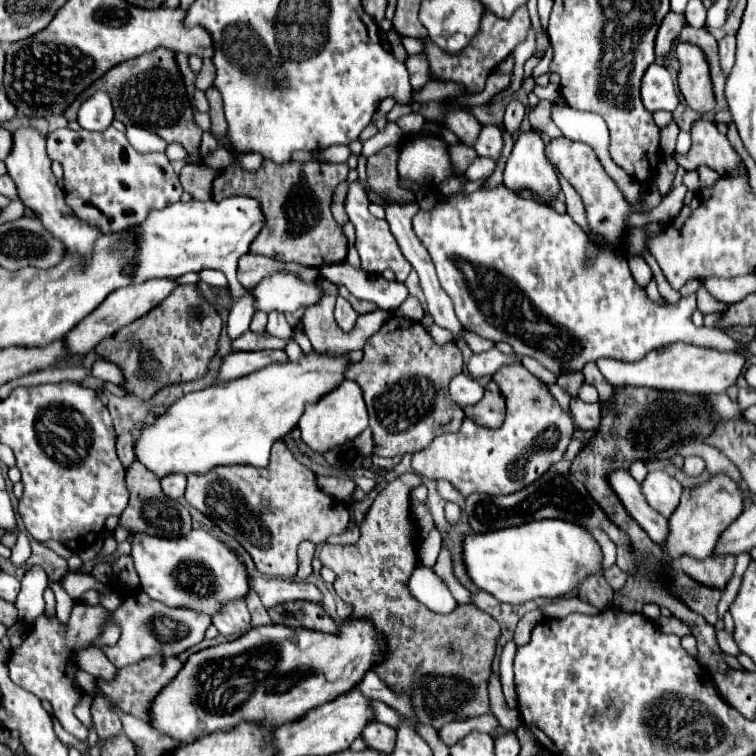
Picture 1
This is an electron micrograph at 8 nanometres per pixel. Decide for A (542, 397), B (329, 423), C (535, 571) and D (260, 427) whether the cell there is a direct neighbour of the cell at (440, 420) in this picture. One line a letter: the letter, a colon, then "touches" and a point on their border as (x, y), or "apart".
A: touches (438, 435)
B: touches (362, 397)
C: apart
D: touches (345, 370)

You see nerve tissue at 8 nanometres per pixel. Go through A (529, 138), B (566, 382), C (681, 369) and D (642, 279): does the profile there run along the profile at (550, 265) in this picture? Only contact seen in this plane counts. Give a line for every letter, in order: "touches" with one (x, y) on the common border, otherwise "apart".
A: touches (509, 188)
B: touches (569, 371)
C: touches (663, 345)
D: touches (632, 274)

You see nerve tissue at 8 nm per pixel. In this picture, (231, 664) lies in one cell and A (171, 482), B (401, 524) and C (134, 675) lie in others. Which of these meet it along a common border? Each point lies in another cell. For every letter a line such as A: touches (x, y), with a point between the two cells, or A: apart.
A: apart
B: touches (375, 632)
C: touches (159, 691)

